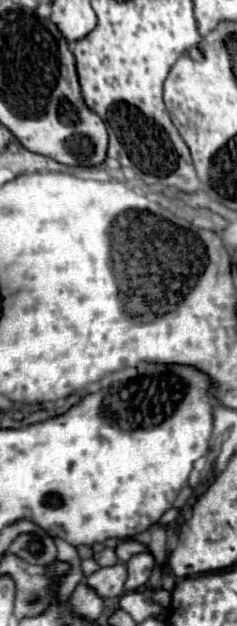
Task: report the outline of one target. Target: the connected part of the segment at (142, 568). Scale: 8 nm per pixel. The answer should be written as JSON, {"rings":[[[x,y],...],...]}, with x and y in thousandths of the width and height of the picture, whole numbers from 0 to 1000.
{"rings":[[[599,882],[599,885],[557,888],[532,901],[540,923],[532,923],[523,942],[582,942],[582,939],[616,936],[633,914],[641,914],[641,904],[650,904],[650,891],[633,882]]]}

